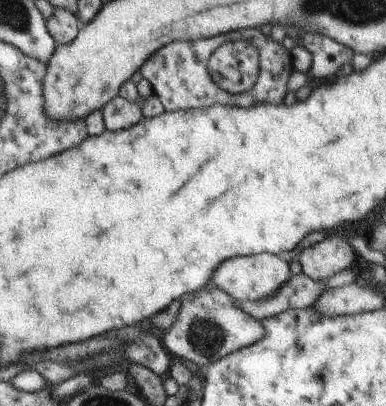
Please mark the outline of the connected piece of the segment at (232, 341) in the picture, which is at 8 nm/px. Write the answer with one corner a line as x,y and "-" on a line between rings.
217,287
211,293
187,296
181,304
176,320
164,335
163,342
172,355
194,362
200,368
252,346
266,336
266,325
244,309
238,308
236,300
224,289

